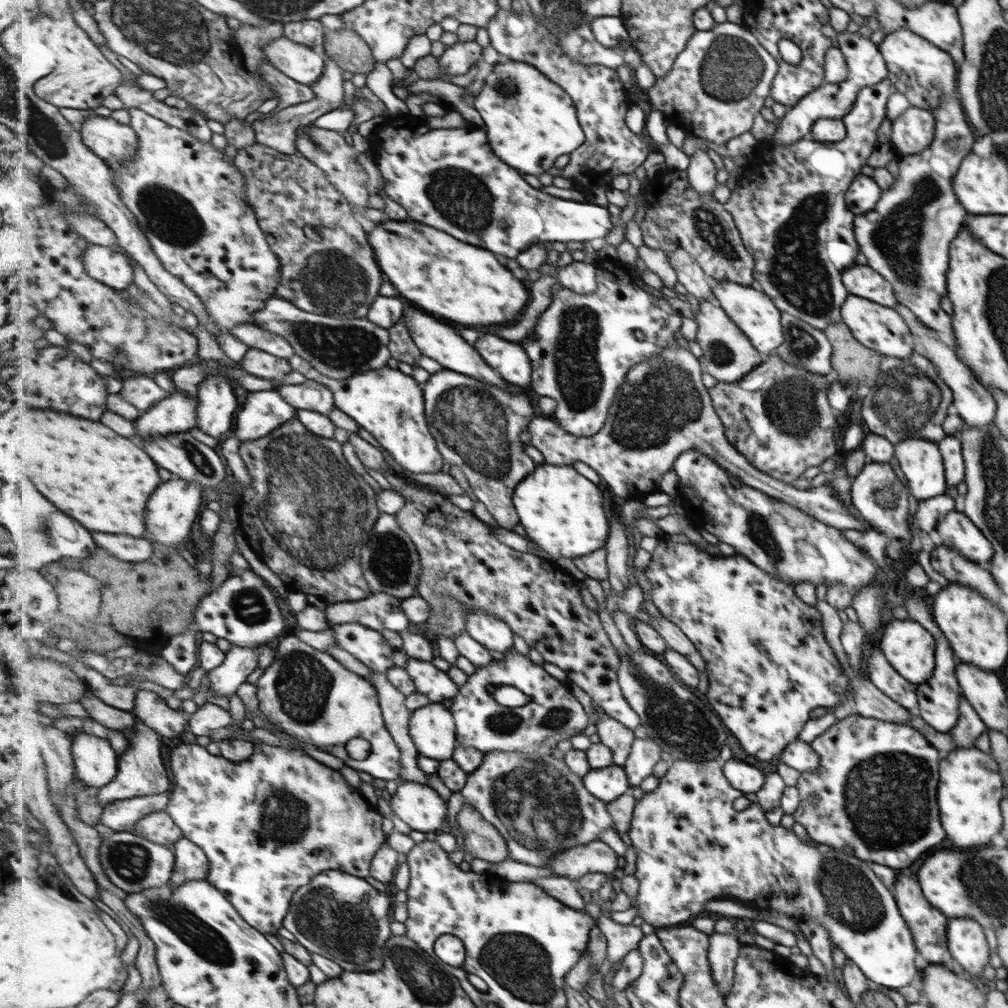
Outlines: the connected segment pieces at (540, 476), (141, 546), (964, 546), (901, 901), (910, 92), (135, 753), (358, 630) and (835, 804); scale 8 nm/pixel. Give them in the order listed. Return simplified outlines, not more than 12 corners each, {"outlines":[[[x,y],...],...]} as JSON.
{"outlines":[[[539,464],[513,500],[552,561],[608,543],[601,487]],[[93,532],[101,548],[120,560],[143,562],[153,556],[145,538]],[[949,511],[934,530],[968,560],[992,559],[992,543],[965,516]],[[911,876],[895,878],[896,907],[922,958],[949,963],[948,917]],[[911,29],[877,46],[887,80],[912,107],[955,94],[944,49]],[[140,718],[126,734],[120,771],[103,806],[163,794],[171,780],[161,734]],[[335,625],[338,645],[369,668],[386,673],[395,651],[380,631]],[[853,714],[794,787],[811,841],[893,869],[945,838],[939,751]]]}

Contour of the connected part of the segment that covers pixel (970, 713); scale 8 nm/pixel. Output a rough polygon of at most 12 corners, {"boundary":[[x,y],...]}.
{"boundary":[[963,695],[949,734],[955,747],[974,746],[986,726]]}

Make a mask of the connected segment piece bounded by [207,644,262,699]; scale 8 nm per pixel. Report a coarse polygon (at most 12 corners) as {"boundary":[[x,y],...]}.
{"boundary":[[232,645],[207,674],[228,699],[259,668],[261,645]]}

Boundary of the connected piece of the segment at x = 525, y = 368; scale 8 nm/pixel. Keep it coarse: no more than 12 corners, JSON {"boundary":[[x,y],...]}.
{"boundary":[[487,334],[475,348],[509,383],[531,386],[523,345]]}

